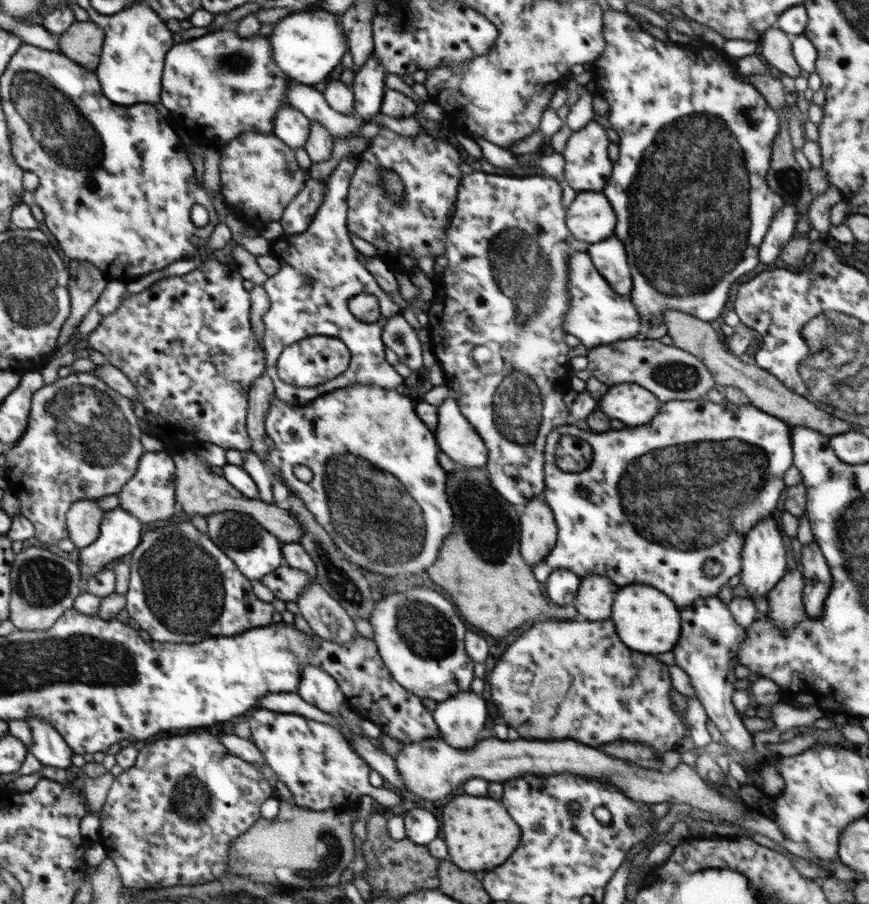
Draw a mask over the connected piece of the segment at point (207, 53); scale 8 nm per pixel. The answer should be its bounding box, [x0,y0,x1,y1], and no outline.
[161,30,294,149]

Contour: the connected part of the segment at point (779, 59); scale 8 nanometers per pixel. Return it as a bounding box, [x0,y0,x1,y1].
[760,26,805,79]

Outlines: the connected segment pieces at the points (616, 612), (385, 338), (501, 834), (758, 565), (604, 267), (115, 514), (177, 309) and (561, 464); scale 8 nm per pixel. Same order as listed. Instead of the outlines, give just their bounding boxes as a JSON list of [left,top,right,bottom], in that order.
[[612,584,681,654],[381,312,423,374],[442,794,520,872],[741,516,788,598],[586,236,633,296],[74,507,142,577],[88,258,267,452],[554,435,592,472]]

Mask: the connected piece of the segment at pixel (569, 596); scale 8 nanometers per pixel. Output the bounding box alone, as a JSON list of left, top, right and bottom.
[546,570,581,606]

